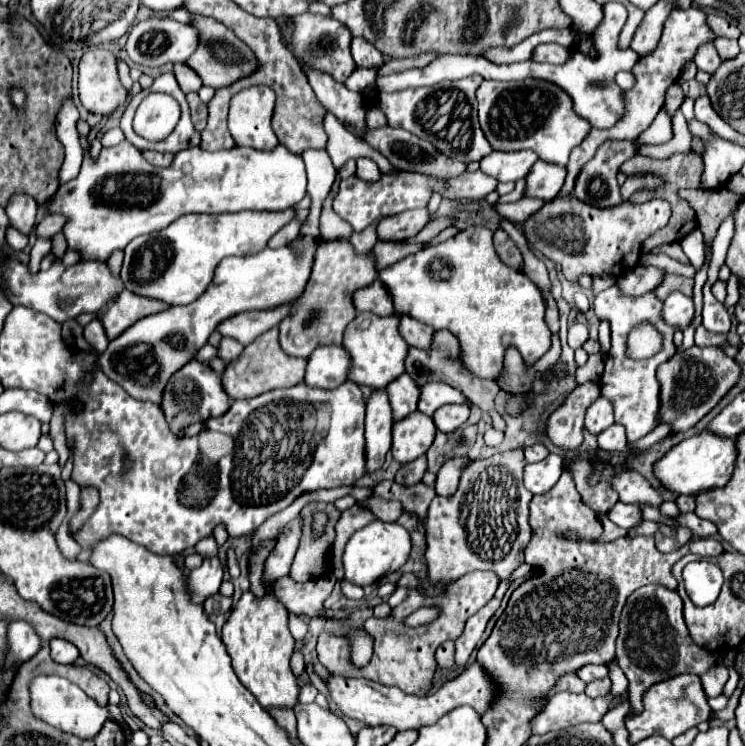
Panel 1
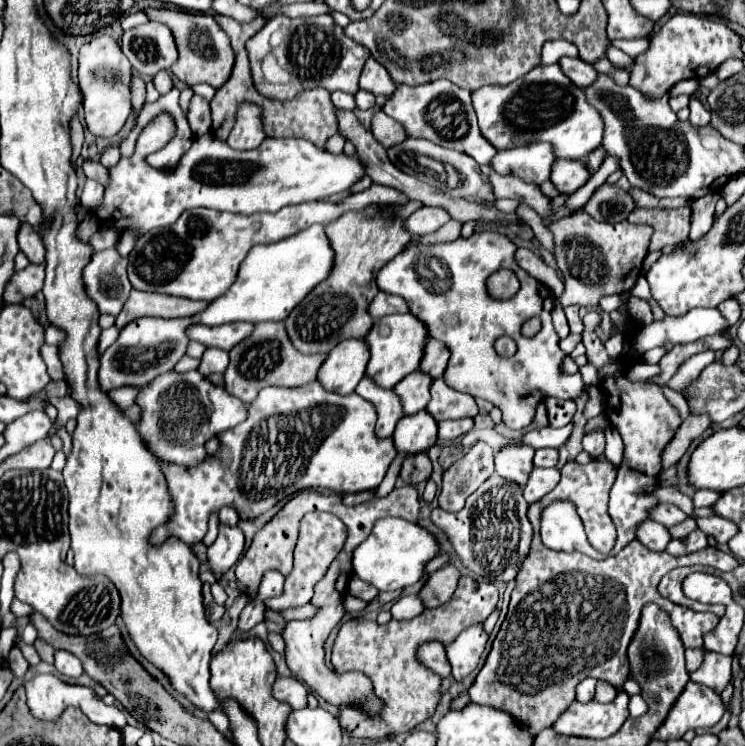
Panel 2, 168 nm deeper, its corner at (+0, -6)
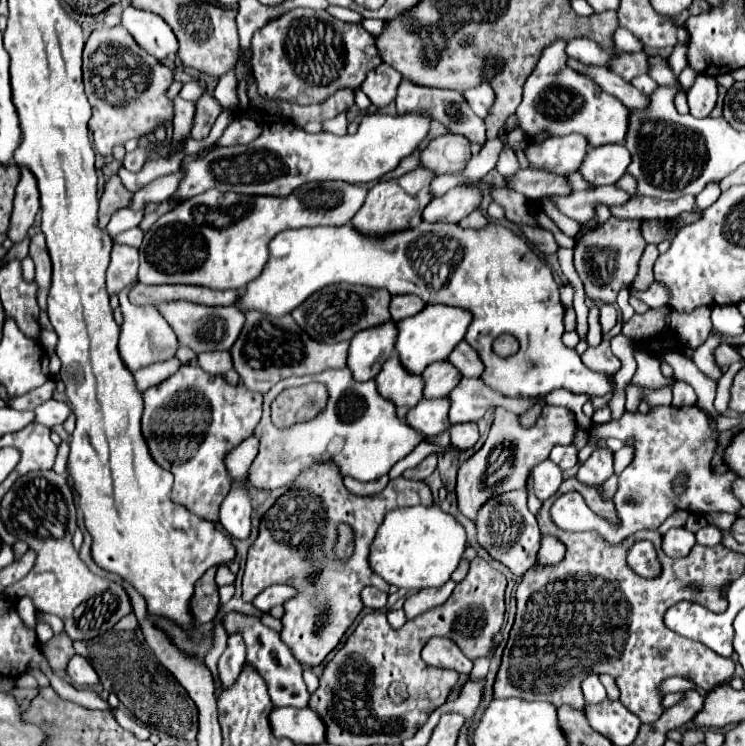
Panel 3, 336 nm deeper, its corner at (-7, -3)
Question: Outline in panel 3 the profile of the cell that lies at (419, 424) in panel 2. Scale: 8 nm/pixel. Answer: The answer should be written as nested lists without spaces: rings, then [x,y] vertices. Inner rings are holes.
[[[449,397],[421,399],[419,405],[407,413],[407,423],[425,435],[439,435],[449,427],[449,405]]]

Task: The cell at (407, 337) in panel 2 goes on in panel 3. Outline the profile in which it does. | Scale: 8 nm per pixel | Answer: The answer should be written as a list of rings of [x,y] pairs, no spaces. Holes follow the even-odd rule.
[[[427,305],[421,313],[397,323],[399,337],[395,351],[409,373],[423,373],[423,369],[435,361],[449,357],[449,353],[463,341],[471,323],[471,311],[457,309],[451,305]]]

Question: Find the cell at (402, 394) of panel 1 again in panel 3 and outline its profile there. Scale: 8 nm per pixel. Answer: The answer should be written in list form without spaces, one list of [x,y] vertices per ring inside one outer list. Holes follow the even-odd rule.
[[[437,361],[431,363],[425,371],[425,397],[447,397],[455,385],[461,381],[461,373],[451,361]]]

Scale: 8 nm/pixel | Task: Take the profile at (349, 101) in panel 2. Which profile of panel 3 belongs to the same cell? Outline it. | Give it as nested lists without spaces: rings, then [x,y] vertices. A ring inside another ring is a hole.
[[[341,113],[341,115],[335,117],[335,119],[323,121],[321,125],[323,125],[323,131],[325,131],[325,133],[335,133],[335,135],[347,133],[347,119],[345,119],[345,113]]]

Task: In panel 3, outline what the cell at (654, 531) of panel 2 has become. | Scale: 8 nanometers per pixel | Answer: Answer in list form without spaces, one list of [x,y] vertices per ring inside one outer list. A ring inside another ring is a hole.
[[[679,527],[679,529],[671,529],[663,535],[663,551],[669,555],[669,557],[687,557],[687,553],[695,547],[695,533],[687,531],[685,527]]]

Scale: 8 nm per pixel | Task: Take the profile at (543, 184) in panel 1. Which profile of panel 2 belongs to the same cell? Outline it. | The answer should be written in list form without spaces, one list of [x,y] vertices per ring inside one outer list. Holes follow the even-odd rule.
[[[556,160],[552,164],[550,182],[558,192],[576,192],[582,184],[588,182],[588,170],[580,160]]]

